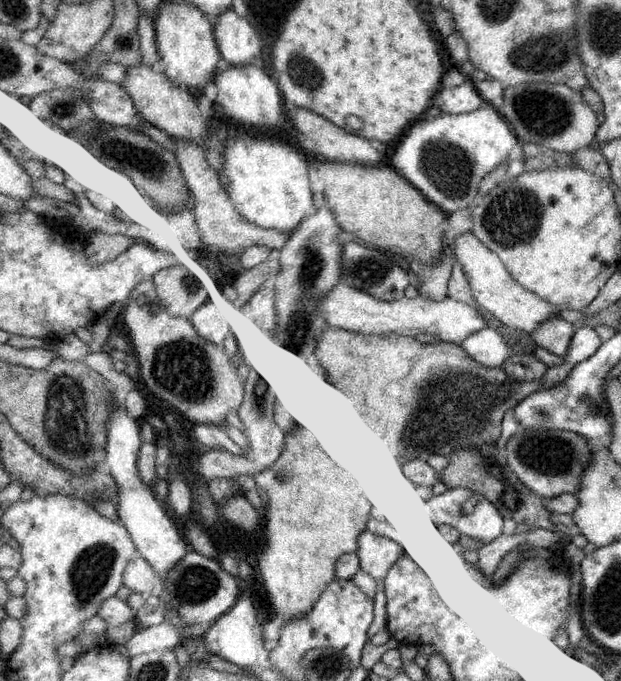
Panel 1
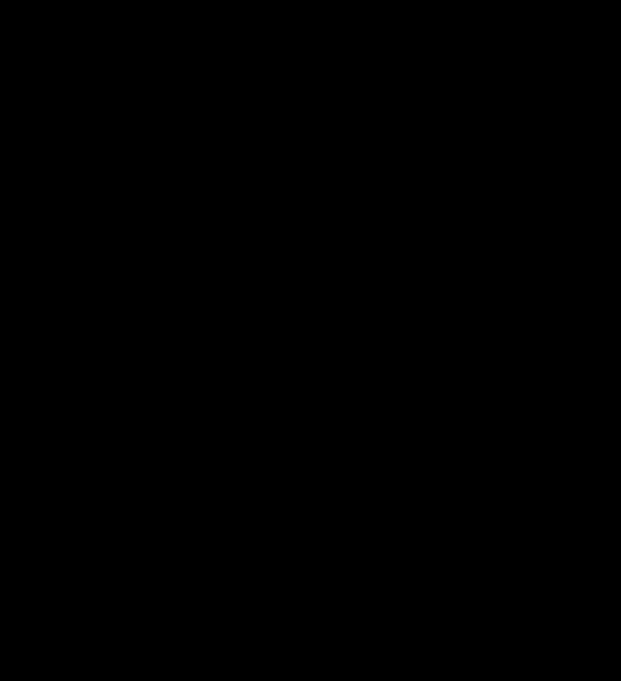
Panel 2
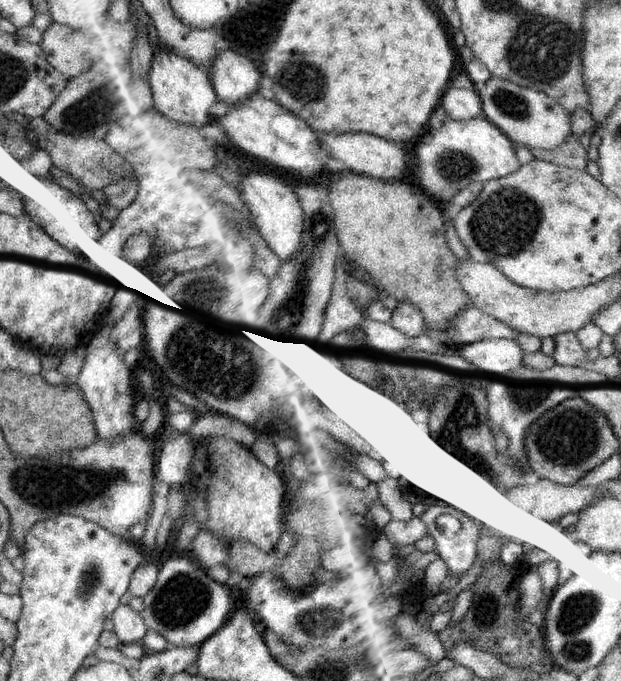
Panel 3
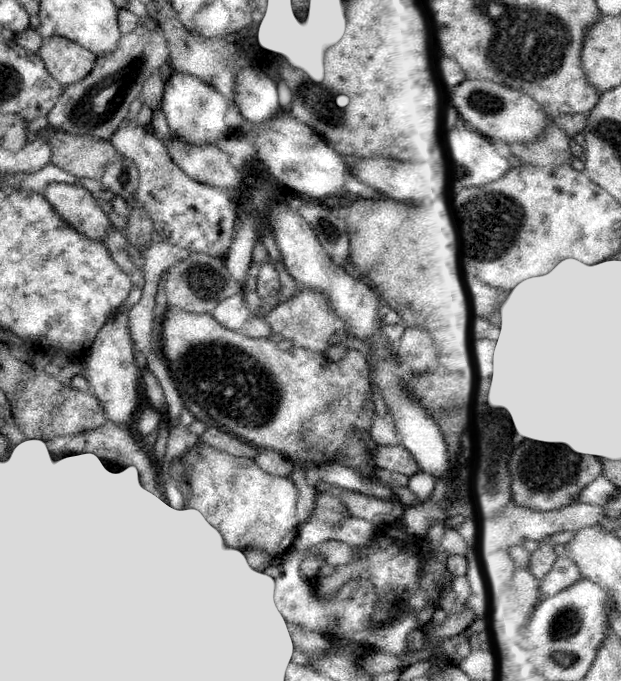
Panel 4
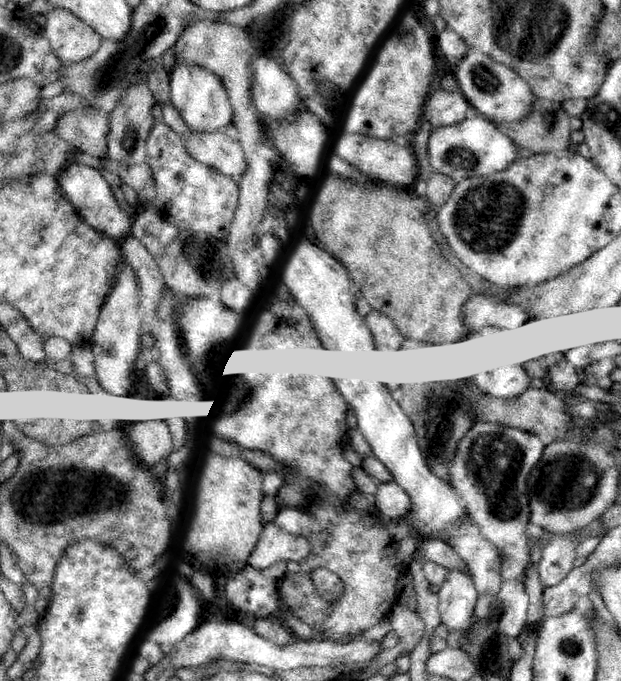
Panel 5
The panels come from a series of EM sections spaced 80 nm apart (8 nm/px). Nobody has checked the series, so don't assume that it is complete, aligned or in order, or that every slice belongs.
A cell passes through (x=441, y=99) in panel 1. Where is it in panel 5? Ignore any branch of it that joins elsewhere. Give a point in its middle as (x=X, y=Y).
(x=445, y=107)

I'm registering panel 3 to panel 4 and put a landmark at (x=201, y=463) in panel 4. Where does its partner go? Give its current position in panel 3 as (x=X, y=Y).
(x=193, y=452)

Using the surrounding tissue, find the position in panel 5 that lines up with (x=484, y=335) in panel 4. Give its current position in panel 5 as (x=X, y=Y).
(x=489, y=322)

